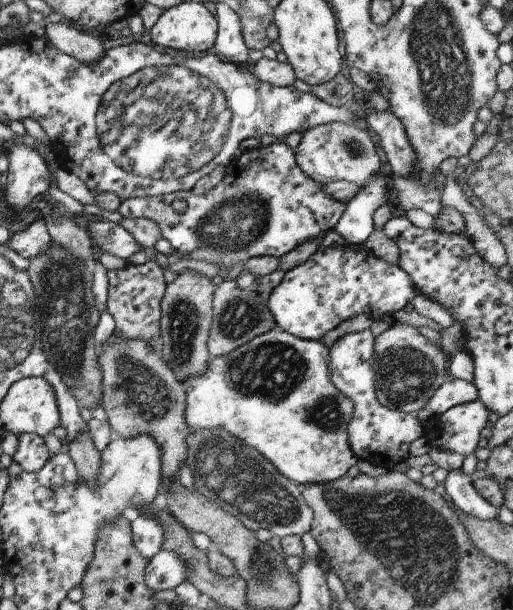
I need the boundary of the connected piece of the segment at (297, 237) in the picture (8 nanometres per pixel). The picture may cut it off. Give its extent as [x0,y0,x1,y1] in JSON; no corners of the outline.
[116,141,345,277]

